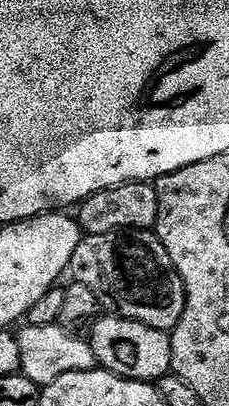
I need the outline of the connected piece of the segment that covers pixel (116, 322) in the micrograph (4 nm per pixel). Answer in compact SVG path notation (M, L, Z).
M118 314L110 315L100 315L89 330L89 343L95 355L95 362L102 371L112 372L115 376L124 376L127 380L148 382L158 382L171 372L171 337L168 333Z

